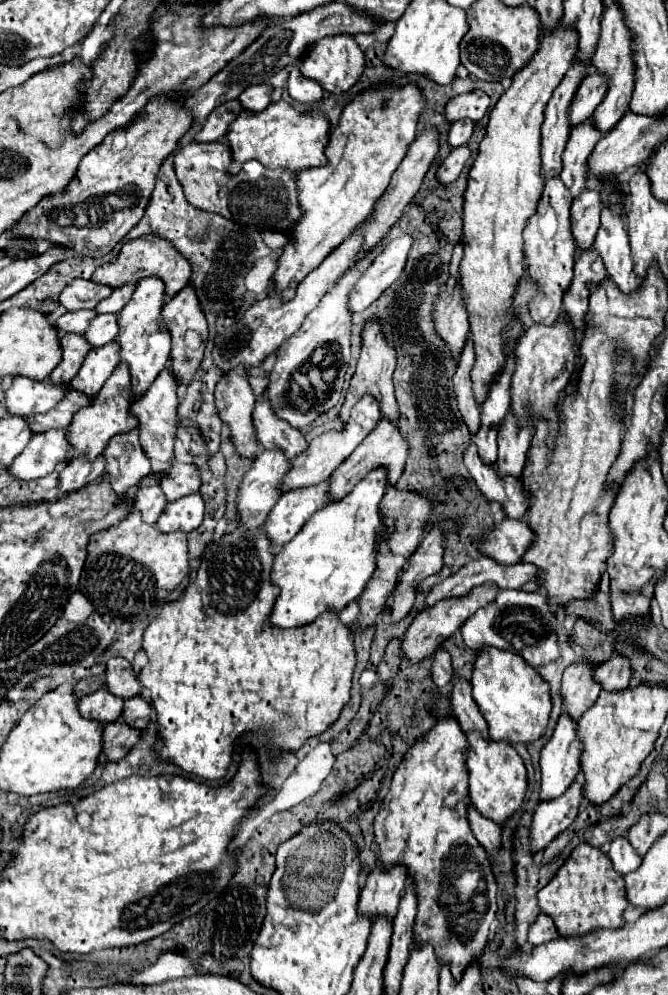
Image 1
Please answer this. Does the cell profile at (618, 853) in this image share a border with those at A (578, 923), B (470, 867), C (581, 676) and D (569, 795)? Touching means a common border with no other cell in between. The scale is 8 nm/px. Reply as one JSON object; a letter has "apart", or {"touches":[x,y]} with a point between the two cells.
{"A":{"touches":[612,864]},"B":"apart","C":"apart","D":"apart"}

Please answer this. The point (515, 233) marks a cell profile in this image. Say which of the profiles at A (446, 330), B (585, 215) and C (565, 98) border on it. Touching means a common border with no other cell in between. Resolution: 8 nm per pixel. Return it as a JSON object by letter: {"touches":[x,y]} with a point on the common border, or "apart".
{"A":{"touches":[464,298]},"B":"apart","C":{"touches":[543,120]}}

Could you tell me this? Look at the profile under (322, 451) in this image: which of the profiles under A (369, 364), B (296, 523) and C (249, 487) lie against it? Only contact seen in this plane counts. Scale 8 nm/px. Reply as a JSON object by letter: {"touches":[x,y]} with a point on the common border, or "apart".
{"A":{"touches":[359,399]},"B":{"touches":[306,486]},"C":{"touches":[284,476]}}

